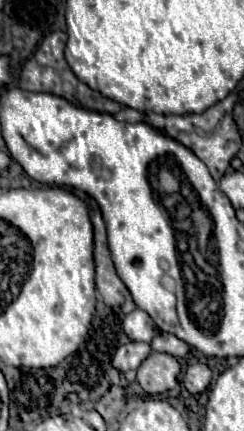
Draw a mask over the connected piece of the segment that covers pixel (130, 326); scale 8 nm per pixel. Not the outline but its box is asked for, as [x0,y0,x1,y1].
[122,309,158,343]

